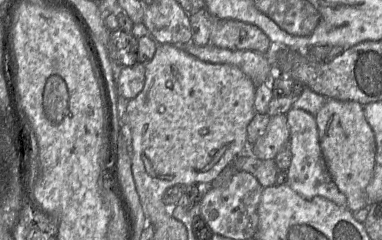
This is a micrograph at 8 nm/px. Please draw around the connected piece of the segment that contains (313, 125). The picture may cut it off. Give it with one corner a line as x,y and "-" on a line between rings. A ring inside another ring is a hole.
292,108
286,113
290,129
290,150
292,160
287,170
287,183
295,192
305,198
324,197
341,207
347,207
346,196
333,181
323,157
315,115
301,109

